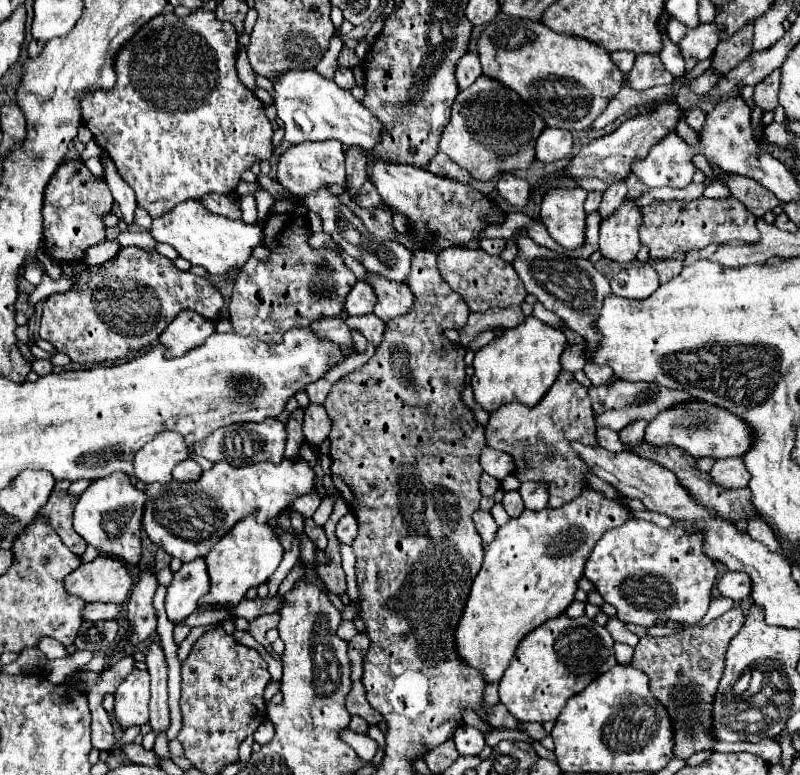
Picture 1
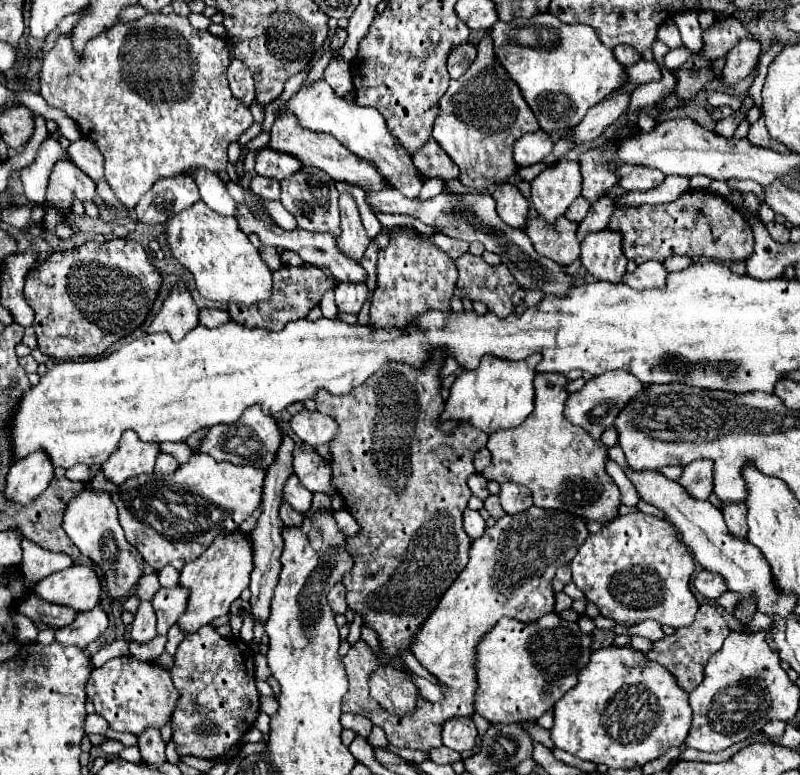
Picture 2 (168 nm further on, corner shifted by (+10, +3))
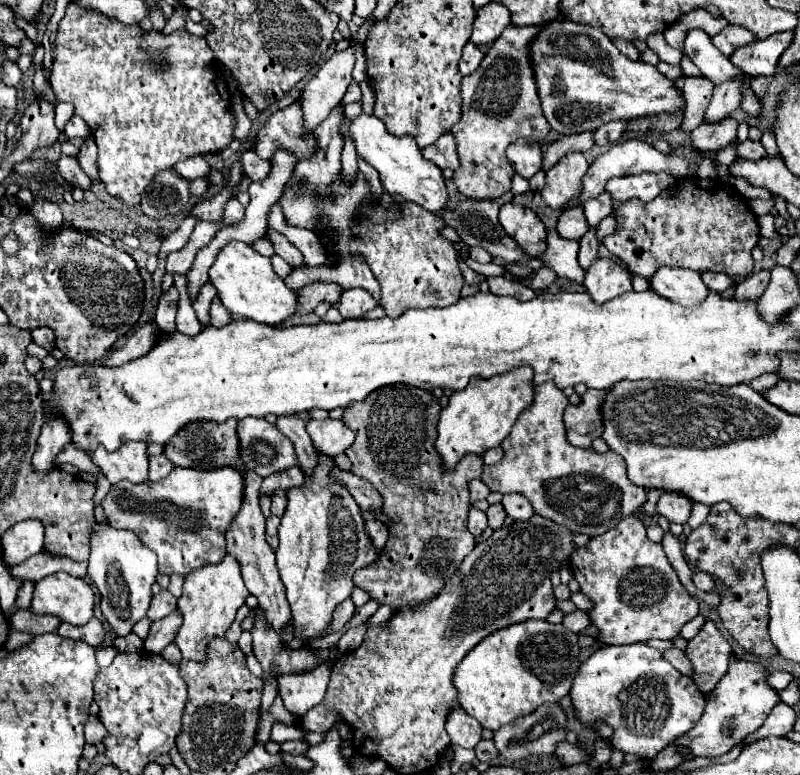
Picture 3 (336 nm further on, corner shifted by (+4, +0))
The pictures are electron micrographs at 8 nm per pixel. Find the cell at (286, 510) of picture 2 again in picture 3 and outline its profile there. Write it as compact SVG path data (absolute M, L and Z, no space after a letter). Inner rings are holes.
M276 491L276 495L272 495L272 515L282 517L288 505L288 497L284 491Z

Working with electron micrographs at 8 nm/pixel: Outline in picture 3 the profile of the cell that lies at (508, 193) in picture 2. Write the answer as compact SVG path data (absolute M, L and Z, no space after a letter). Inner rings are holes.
M504 203L500 207L500 225L512 235L530 257L538 257L546 247L546 227L530 207Z

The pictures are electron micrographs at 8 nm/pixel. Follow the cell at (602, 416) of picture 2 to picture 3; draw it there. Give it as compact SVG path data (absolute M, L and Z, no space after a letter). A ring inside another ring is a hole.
M588 389L582 395L578 405L568 405L564 411L566 435L576 447L590 447L594 439L598 439L604 431L602 423L602 405L606 401L606 391Z

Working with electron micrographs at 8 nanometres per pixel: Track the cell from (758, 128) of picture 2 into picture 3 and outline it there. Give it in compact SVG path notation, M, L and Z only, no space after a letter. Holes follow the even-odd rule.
M746 139L744 143L738 145L738 157L744 157L744 159L762 159L764 155L766 155L766 149L764 149L762 141Z

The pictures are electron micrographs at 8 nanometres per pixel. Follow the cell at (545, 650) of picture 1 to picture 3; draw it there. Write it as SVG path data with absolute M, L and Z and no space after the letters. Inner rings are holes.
M526 619L514 625L508 625L500 631L494 631L486 639L482 639L456 667L454 683L458 689L460 707L478 719L484 729L498 731L502 725L512 723L518 717L534 713L544 703L558 703L564 695L568 695L572 681L580 669L580 643L578 635L566 629L564 625L554 625L548 621Z

